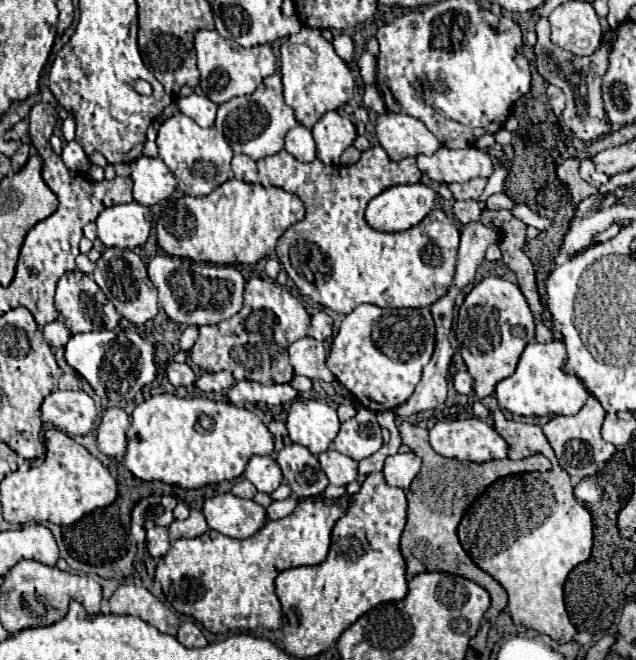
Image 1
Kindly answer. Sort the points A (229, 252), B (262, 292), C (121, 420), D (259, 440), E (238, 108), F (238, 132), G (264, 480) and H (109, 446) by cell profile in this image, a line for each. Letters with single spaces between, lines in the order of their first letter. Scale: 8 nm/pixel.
A
B
C H
D
E F
G

